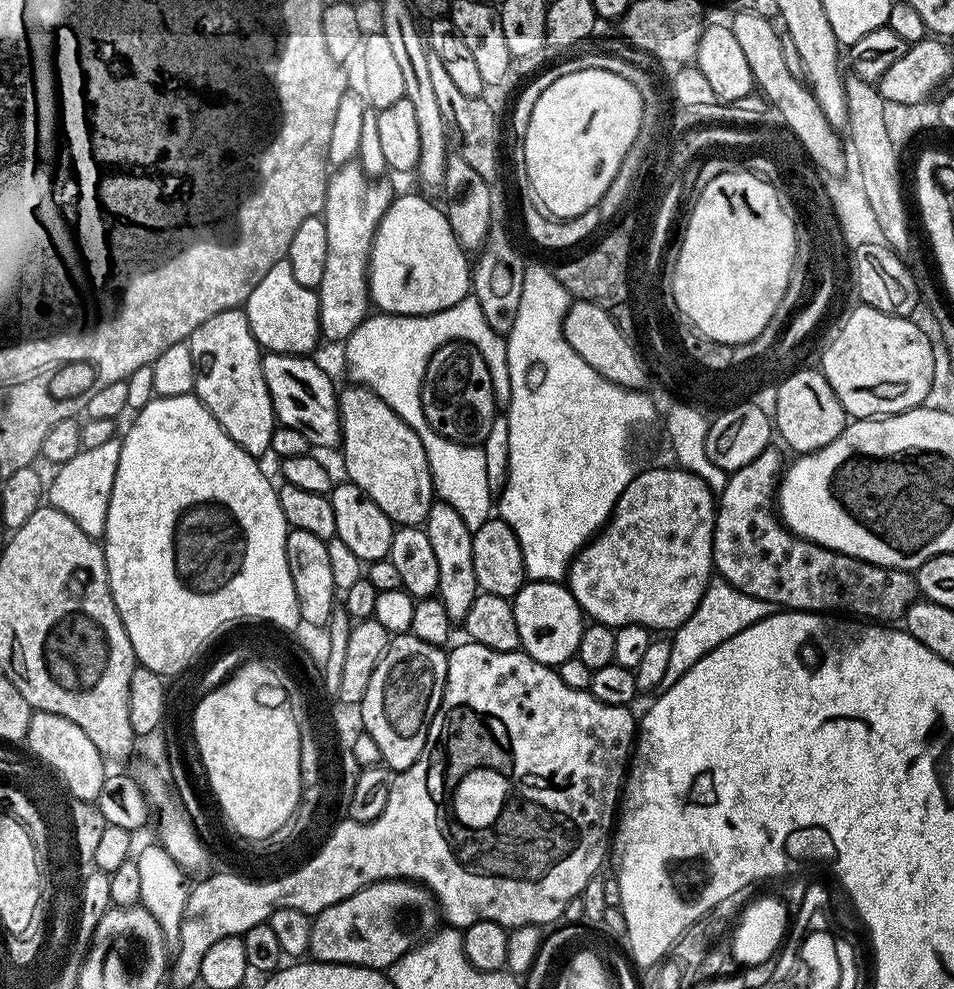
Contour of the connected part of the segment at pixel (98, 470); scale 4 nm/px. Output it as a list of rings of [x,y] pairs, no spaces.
[[[114,439],[94,450],[81,448],[70,462],[55,469],[56,477],[50,480],[46,488],[46,500],[51,507],[66,514],[90,537],[103,537],[106,530],[106,510],[110,506],[110,490],[114,490],[114,474],[118,470],[120,440]]]

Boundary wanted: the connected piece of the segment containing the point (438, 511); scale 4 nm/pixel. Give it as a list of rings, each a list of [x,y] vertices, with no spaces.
[[[443,502],[433,503],[432,509],[428,512],[426,531],[430,538],[430,547],[434,549],[434,558],[438,558],[438,598],[446,606],[446,614],[452,622],[463,622],[478,594],[476,579],[474,578],[473,532],[468,529],[466,522],[462,522],[458,512]]]

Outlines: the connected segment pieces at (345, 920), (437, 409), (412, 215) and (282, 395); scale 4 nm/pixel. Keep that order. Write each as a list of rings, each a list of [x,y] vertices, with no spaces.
[[[379,880],[377,884],[358,890],[350,898],[315,913],[308,951],[313,961],[322,964],[356,964],[359,968],[388,970],[398,958],[402,958],[402,954],[437,931],[441,920],[438,905],[427,888],[411,880]]]
[[[455,340],[434,350],[424,371],[420,397],[422,410],[439,436],[453,440],[455,444],[480,446],[491,434],[498,411],[496,395],[490,370],[473,344]]]
[[[397,195],[376,227],[372,238],[372,249],[368,251],[368,294],[373,305],[381,313],[390,316],[425,316],[462,298],[470,292],[470,256],[454,238],[450,222],[443,207],[431,204],[424,196]]]
[[[268,352],[262,359],[262,374],[270,390],[277,421],[283,427],[298,430],[313,449],[341,447],[338,388],[312,358]]]

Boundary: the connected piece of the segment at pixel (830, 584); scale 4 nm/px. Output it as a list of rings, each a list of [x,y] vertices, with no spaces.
[[[770,446],[765,452],[758,454],[754,462],[746,462],[746,466],[729,475],[726,486],[718,494],[720,513],[716,517],[712,535],[712,566],[715,575],[730,586],[742,590],[742,594],[750,594],[750,598],[770,602],[784,610],[843,614],[864,622],[899,621],[907,614],[908,607],[918,599],[915,575],[903,568],[883,568],[835,552],[788,531],[774,511],[774,493],[785,467],[786,460],[775,452],[775,447]]]

